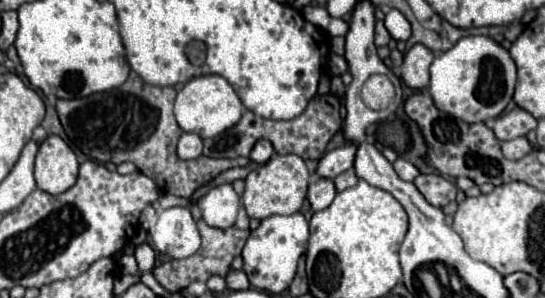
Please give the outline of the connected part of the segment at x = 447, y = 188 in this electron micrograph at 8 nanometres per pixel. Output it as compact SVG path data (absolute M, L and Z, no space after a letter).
M417 175L413 185L433 207L445 207L457 195L457 187L439 175Z

